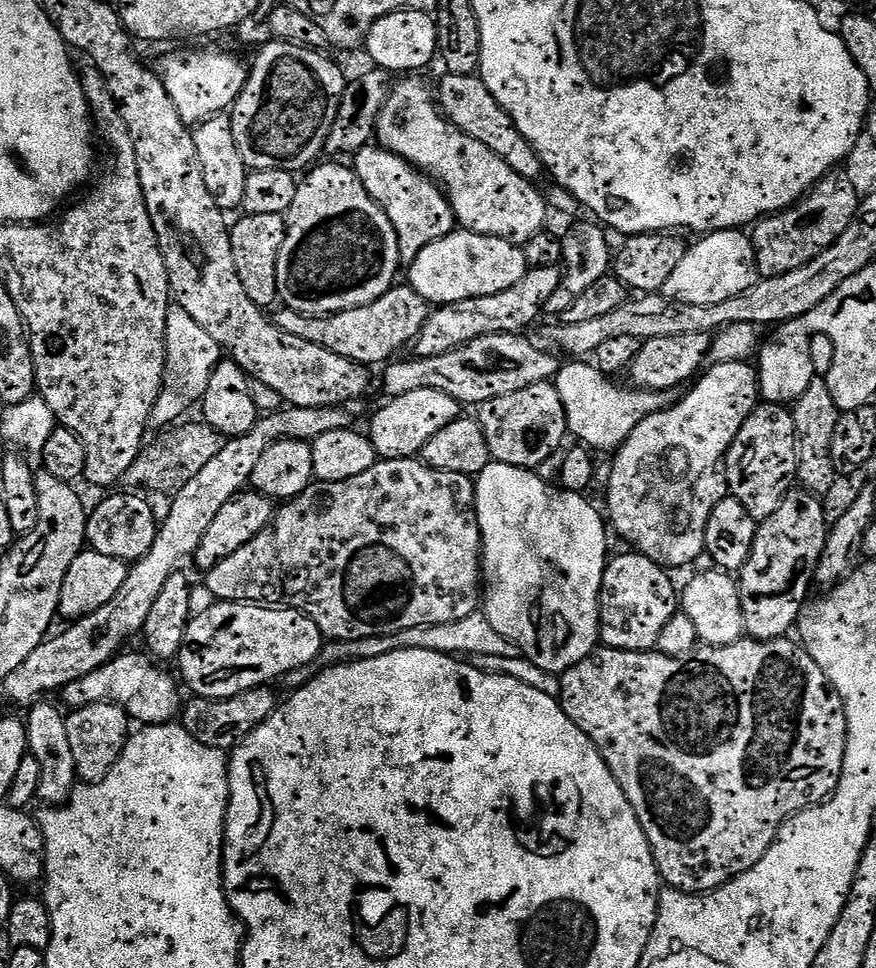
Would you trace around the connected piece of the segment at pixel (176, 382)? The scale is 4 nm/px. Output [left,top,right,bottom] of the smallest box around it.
[151,306,222,430]

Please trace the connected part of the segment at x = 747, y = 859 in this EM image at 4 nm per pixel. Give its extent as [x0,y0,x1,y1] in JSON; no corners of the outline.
[558,638,848,894]

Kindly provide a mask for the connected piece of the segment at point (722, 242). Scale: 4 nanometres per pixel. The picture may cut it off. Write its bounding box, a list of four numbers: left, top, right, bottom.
[662,230,758,306]

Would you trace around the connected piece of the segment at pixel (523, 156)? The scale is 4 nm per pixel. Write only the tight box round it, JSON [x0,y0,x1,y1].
[440,75,542,182]

